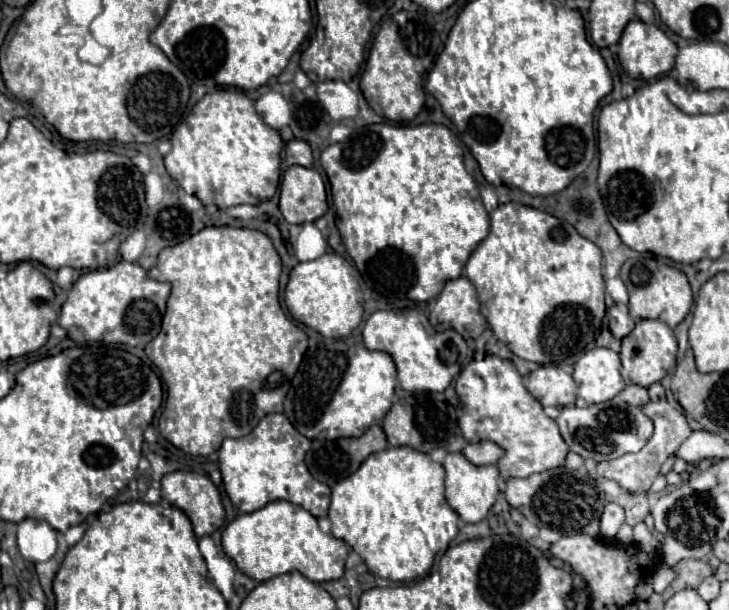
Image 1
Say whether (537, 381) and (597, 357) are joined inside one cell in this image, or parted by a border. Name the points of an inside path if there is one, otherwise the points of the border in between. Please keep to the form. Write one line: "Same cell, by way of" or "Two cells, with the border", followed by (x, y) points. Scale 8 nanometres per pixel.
Two cells, with the border (554, 364), (554, 366), (562, 368), (562, 370), (564, 370), (566, 374), (570, 374), (570, 376), (574, 378), (576, 384), (578, 384), (576, 396)

